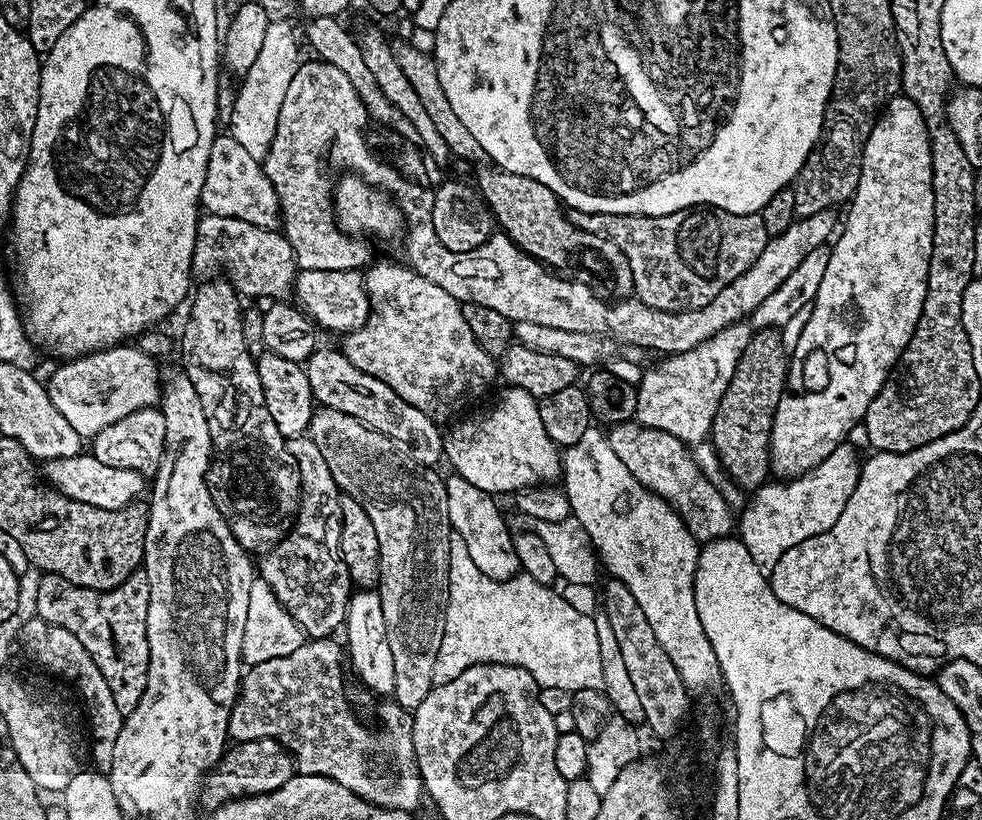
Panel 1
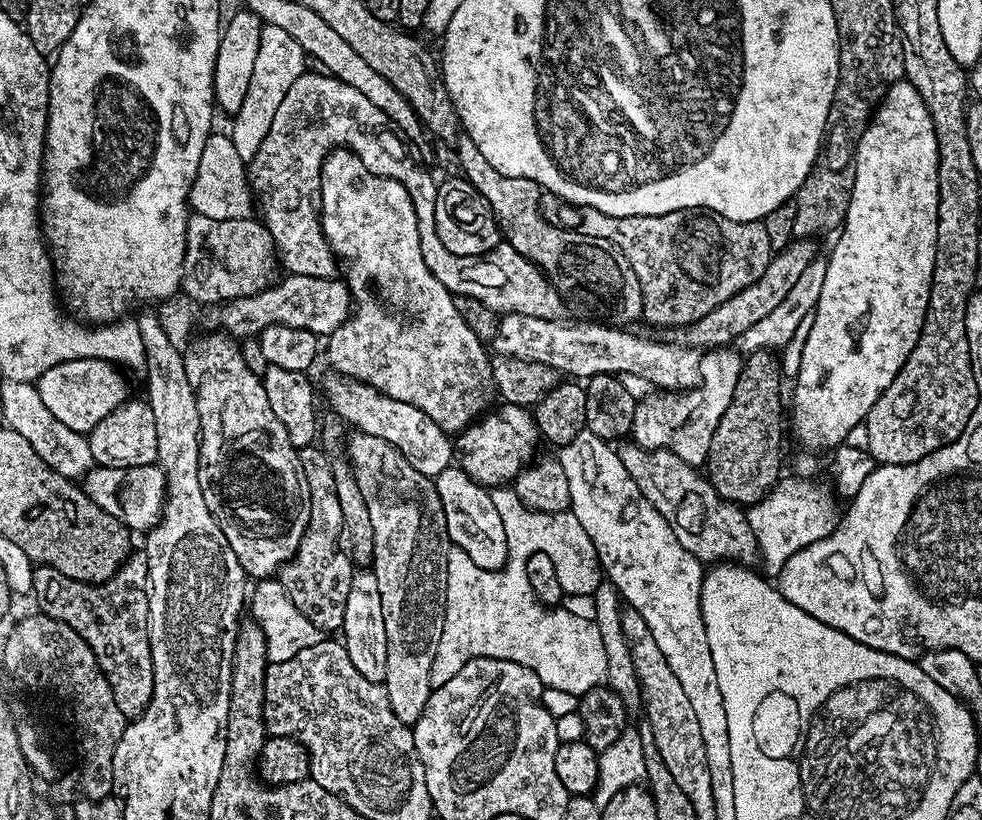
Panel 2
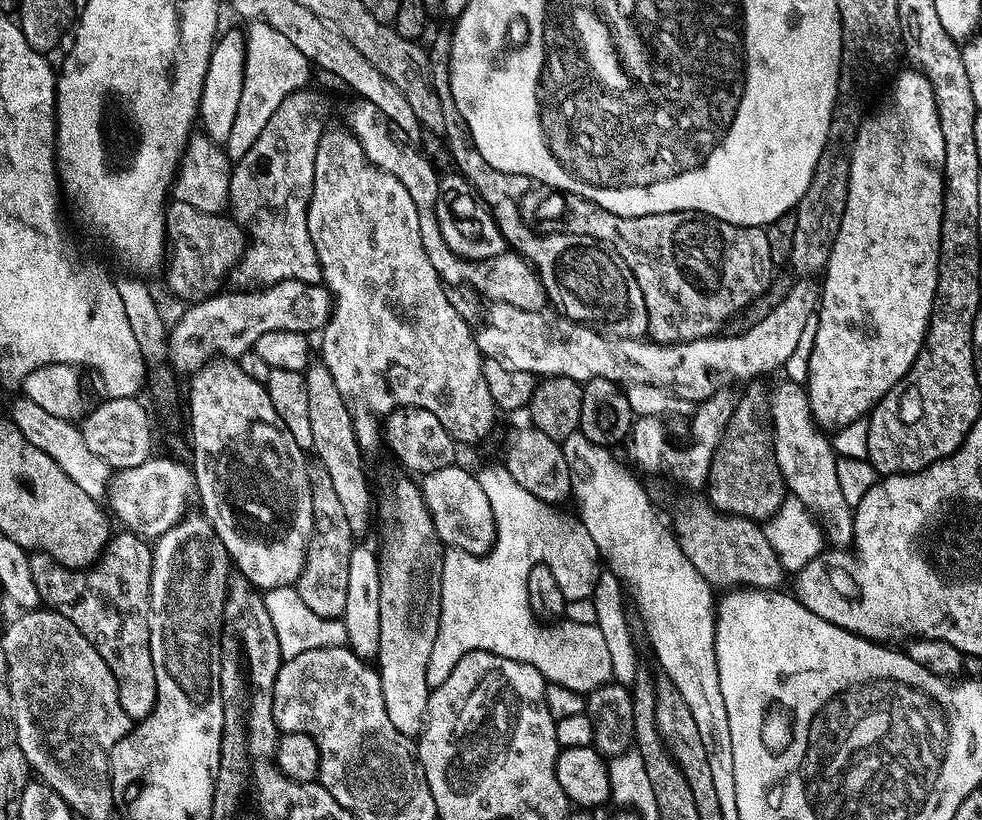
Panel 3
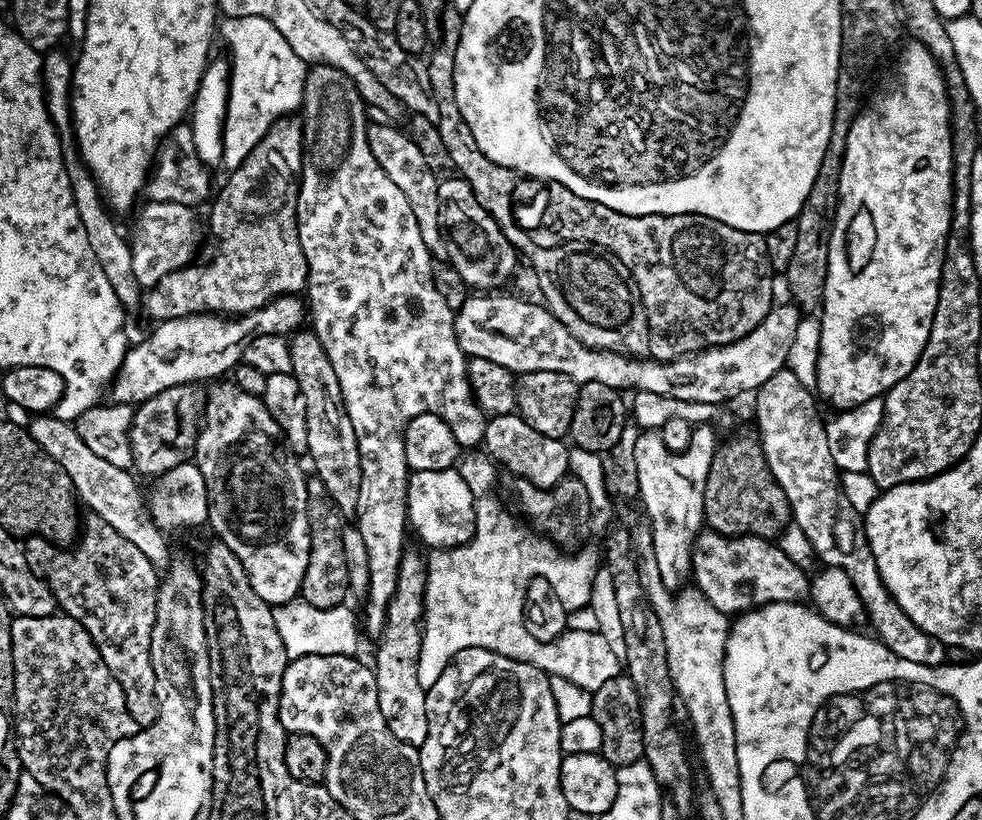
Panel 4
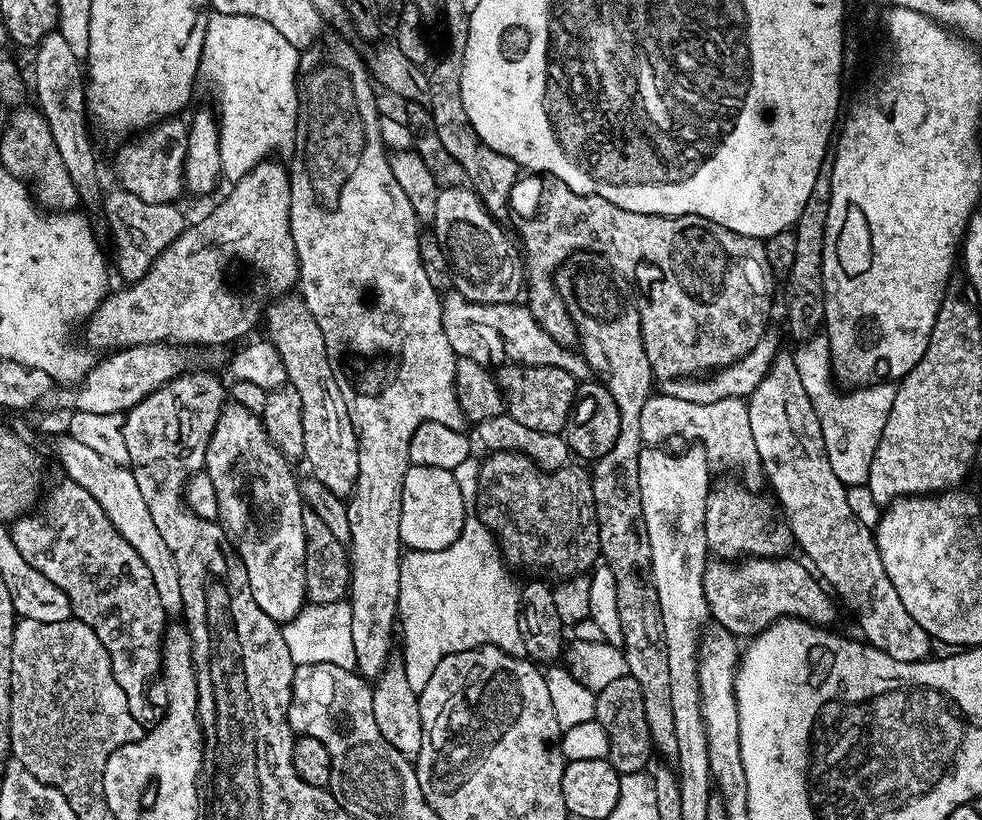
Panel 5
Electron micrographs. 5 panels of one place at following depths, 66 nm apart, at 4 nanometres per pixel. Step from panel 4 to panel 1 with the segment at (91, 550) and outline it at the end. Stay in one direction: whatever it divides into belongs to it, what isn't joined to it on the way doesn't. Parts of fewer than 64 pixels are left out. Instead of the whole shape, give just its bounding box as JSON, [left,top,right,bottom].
[35,570,150,716]

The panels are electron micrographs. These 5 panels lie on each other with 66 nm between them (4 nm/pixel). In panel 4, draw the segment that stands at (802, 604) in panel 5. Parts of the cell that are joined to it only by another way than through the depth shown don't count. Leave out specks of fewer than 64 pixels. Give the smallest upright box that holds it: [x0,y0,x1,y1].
[691,530,810,614]

